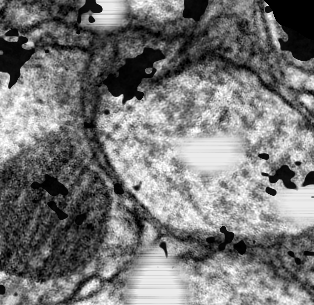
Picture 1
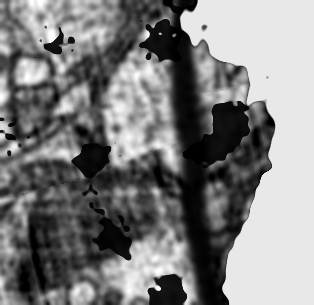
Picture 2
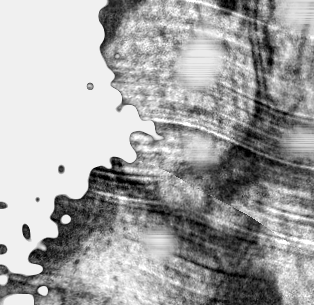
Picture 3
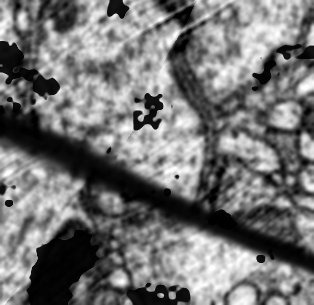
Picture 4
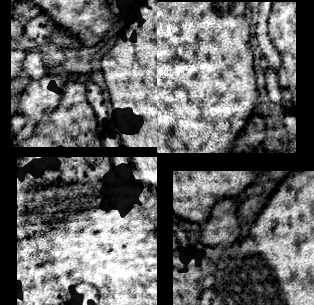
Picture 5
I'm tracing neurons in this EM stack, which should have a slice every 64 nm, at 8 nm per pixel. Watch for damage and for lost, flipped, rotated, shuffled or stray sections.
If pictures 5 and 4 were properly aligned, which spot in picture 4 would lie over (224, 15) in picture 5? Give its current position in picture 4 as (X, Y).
(63, 26)

